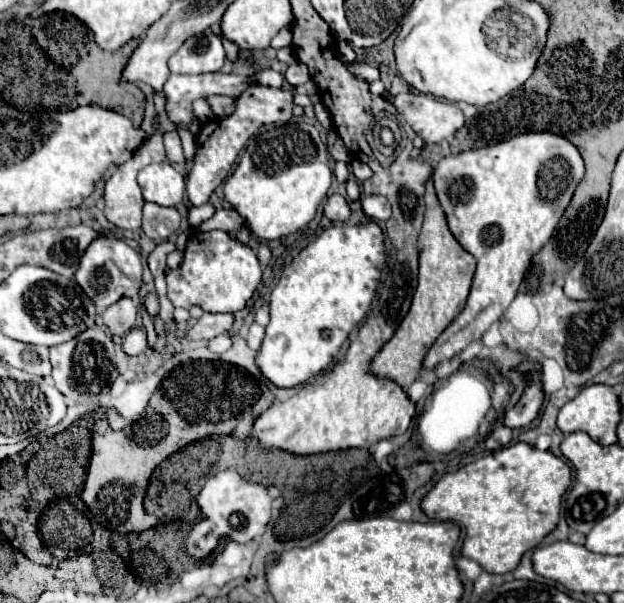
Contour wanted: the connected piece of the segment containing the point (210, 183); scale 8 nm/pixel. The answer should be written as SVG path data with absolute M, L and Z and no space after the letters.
M251 84L237 100L235 100L235 112L227 118L213 118L213 122L203 124L197 134L197 154L191 166L191 172L187 176L187 198L193 206L201 206L209 200L213 190L227 178L231 172L237 154L247 144L247 140L263 126L273 122L289 122L293 110L293 90L281 90L281 88L269 88L261 84Z

